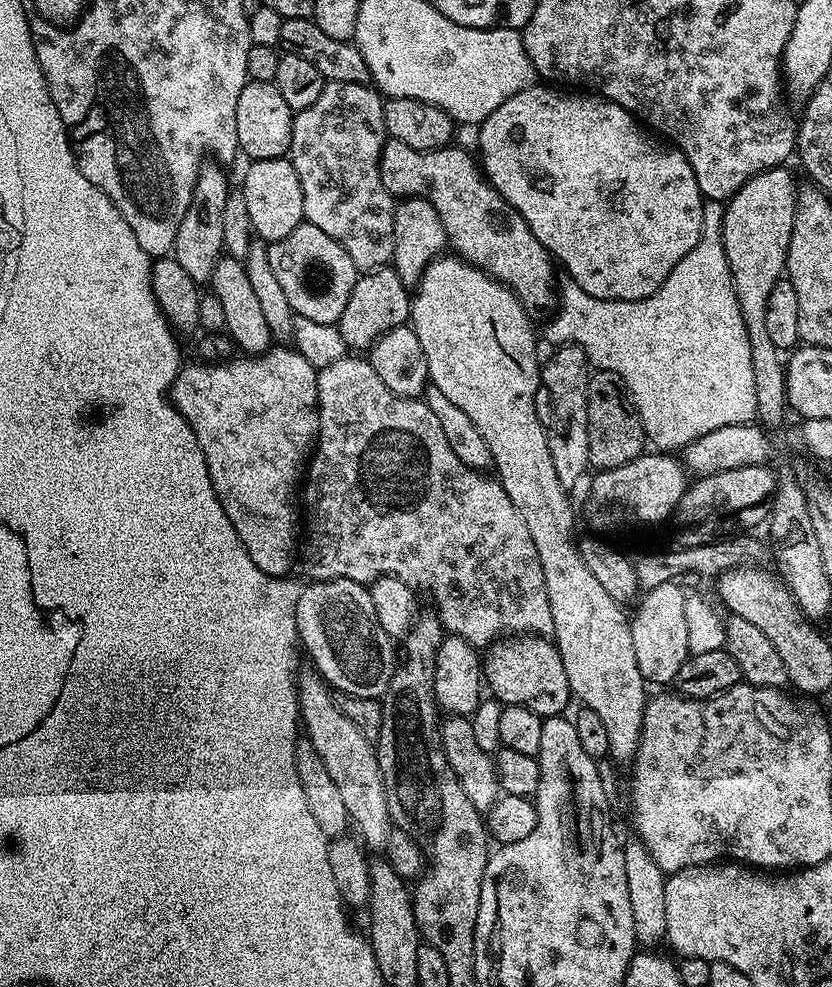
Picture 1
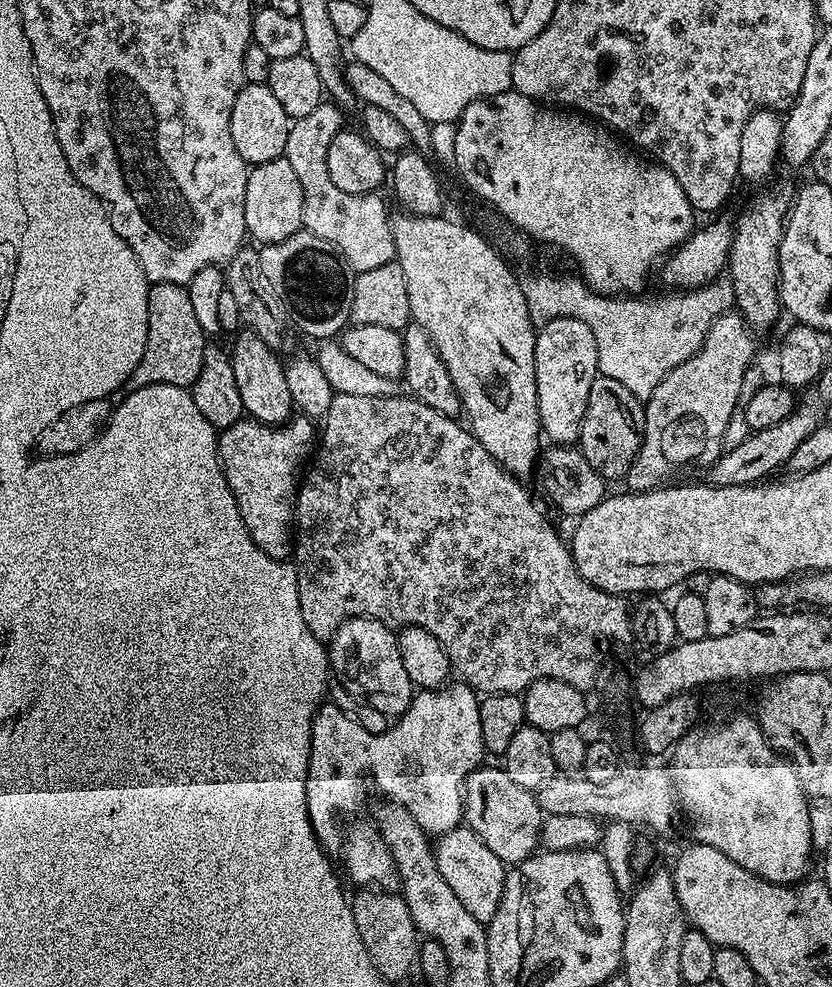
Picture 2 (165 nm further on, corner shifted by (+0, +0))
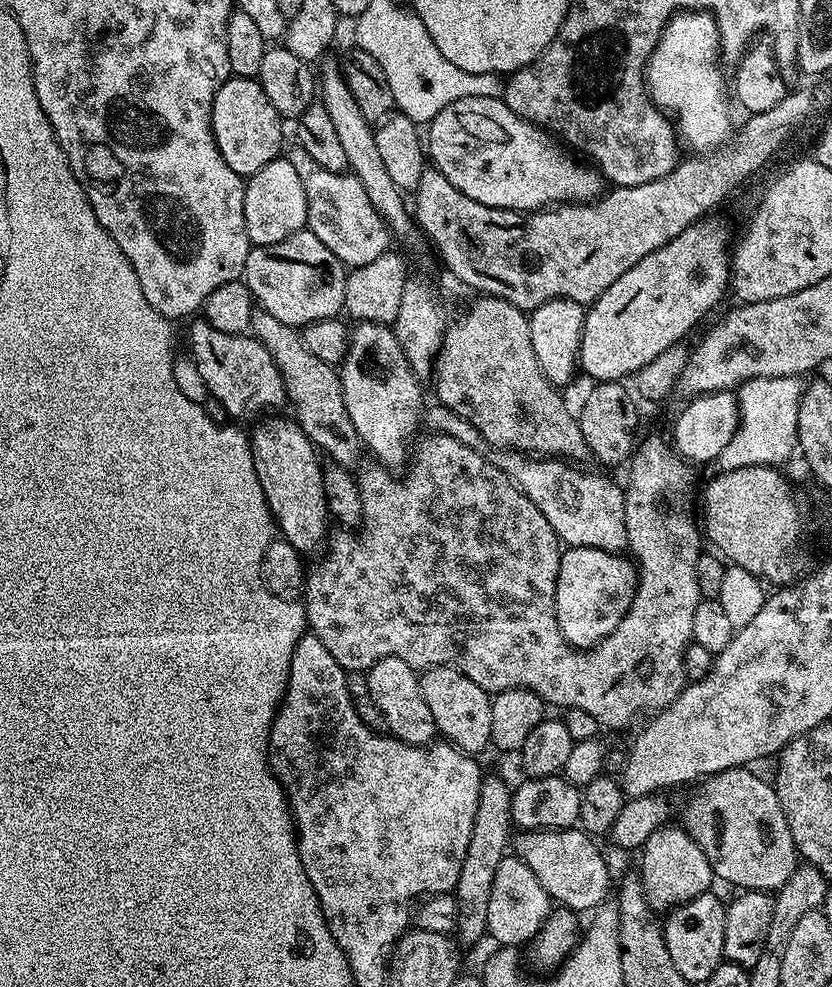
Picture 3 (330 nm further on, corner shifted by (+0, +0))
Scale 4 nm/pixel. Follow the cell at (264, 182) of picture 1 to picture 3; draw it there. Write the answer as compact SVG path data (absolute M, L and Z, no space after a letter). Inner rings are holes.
M287 158L266 162L262 170L247 177L244 186L244 221L246 234L253 245L282 242L282 238L290 238L290 234L305 231L308 222L306 190L302 190L298 173Z

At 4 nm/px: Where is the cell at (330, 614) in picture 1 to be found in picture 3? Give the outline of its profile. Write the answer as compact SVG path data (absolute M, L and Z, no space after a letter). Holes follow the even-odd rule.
M391 656L382 658L373 668L368 669L366 675L370 698L374 698L374 706L382 710L382 718L386 718L386 726L391 735L403 744L421 746L427 746L437 739L434 714L430 714L430 706L426 706L426 698L422 698L417 669L402 662L402 658Z

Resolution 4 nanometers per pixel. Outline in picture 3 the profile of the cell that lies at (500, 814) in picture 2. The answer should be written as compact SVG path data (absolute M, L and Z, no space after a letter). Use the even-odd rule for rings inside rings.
M576 826L520 830L514 836L515 855L534 870L534 878L542 882L548 897L577 914L591 913L609 899L608 864L596 844L593 837Z

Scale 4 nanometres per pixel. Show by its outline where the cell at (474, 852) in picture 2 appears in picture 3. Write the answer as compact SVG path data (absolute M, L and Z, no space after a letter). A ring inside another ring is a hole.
M505 855L492 882L490 906L486 910L487 935L493 936L497 940L495 943L500 946L525 945L544 924L549 911L550 898L542 882L534 878L534 870L530 870L530 866L526 866L526 862L522 862L519 856Z

